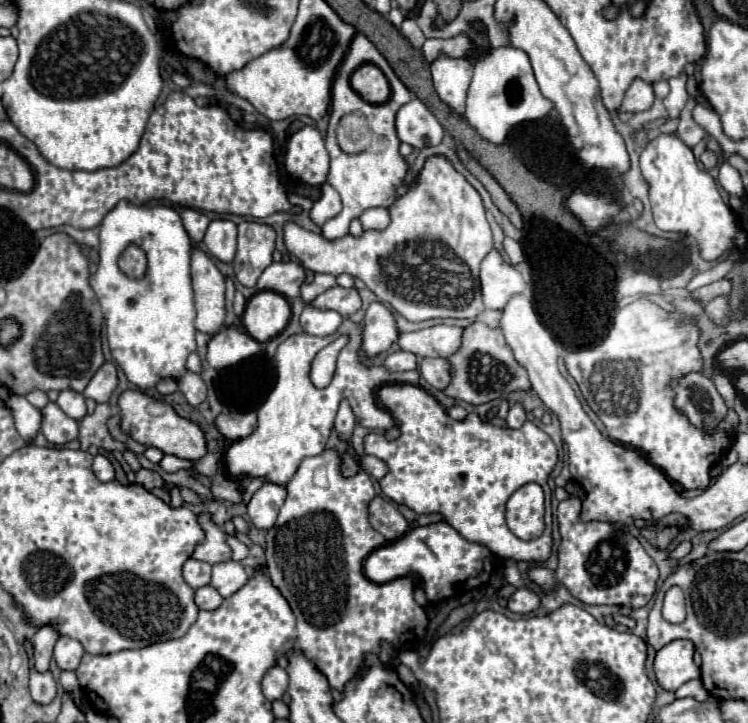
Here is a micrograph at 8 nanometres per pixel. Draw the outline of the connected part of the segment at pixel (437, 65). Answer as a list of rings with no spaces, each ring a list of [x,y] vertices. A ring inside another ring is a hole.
[[[440,52],[438,58],[430,64],[436,94],[458,114],[464,114],[472,68],[474,66],[466,58],[452,58],[444,52]]]

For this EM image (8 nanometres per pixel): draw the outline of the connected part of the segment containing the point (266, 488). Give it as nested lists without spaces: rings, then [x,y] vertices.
[[[264,484],[250,500],[248,504],[248,516],[250,516],[250,522],[256,526],[256,528],[272,528],[274,522],[276,522],[276,516],[278,516],[278,510],[280,506],[284,504],[286,500],[286,488],[284,486],[278,486],[278,484]]]

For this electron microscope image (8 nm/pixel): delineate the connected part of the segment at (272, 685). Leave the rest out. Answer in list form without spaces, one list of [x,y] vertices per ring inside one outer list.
[[[280,666],[270,668],[270,670],[266,672],[264,680],[262,680],[262,692],[264,692],[264,696],[266,696],[270,702],[280,700],[280,698],[284,696],[286,688],[288,688],[288,672],[286,672],[284,668],[280,668]]]

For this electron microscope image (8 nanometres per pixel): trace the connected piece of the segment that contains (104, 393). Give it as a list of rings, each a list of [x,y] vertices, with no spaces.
[[[104,362],[82,394],[84,394],[84,398],[92,398],[98,404],[108,402],[112,392],[114,392],[114,388],[116,388],[116,384],[118,384],[116,368],[110,362]]]

